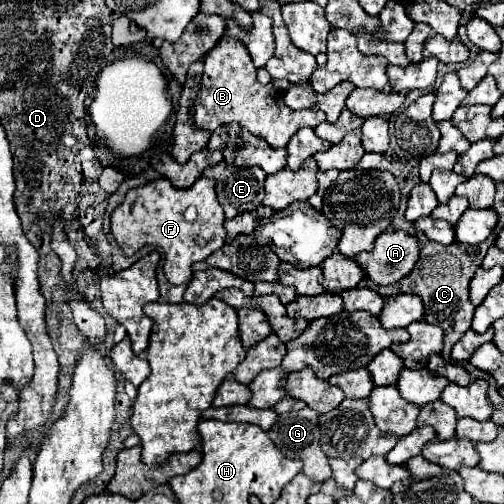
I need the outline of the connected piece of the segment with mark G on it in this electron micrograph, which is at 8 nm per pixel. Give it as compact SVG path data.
M302 409L302 411L290 411L290 413L284 413L278 417L276 425L270 429L270 439L274 441L274 445L286 453L288 457L292 459L300 459L304 463L304 475L310 477L312 481L318 481L318 483L324 483L326 479L332 477L332 469L328 465L328 457L322 453L320 449L320 431L318 431L318 413L314 409Z

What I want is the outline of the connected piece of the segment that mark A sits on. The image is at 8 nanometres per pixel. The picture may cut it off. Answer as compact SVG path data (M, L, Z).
M388 229L374 241L372 251L364 251L354 259L364 267L366 275L378 285L392 285L408 277L418 263L420 249L416 235Z

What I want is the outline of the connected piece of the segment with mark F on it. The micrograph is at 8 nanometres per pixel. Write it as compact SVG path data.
M200 177L190 189L176 189L170 185L168 179L156 179L152 183L146 183L144 187L130 189L126 193L126 199L112 211L112 235L120 249L126 255L134 255L142 245L154 245L164 253L164 275L172 285L186 285L192 281L192 265L196 261L206 259L210 253L218 251L224 245L224 211L216 199L214 181Z

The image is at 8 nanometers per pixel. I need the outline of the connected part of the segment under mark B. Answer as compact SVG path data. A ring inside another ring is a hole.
M222 39L208 53L204 61L202 85L194 99L194 125L198 129L214 131L220 125L238 123L254 135L264 137L272 149L284 149L300 127L318 127L322 121L326 121L326 115L320 109L292 111L284 105L282 91L272 85L260 85L256 79L256 67L240 41Z

